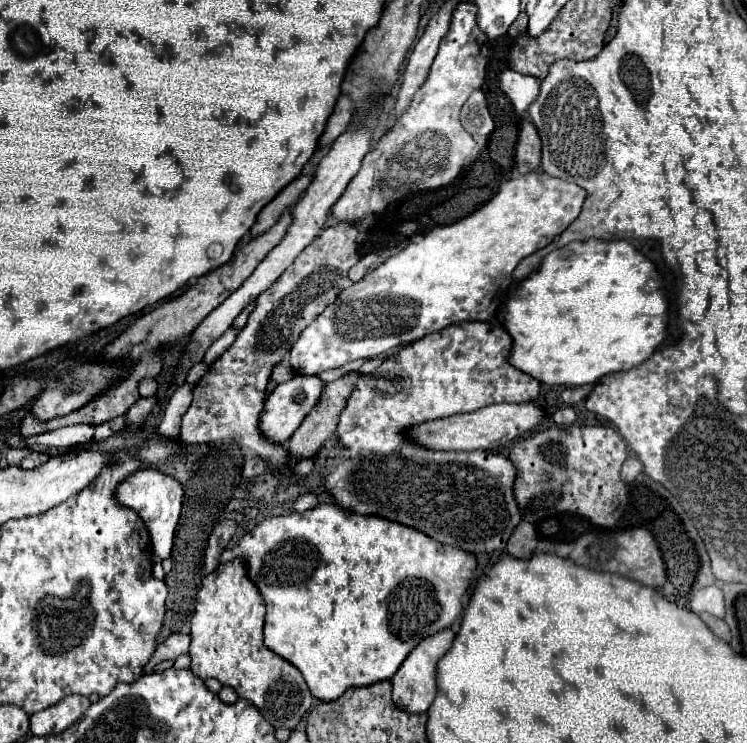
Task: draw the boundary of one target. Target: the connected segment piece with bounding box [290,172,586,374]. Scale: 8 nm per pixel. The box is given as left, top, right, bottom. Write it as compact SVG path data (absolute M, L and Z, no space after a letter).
M530 172L502 182L498 194L484 208L450 226L435 226L418 237L408 238L400 245L398 254L390 256L384 264L370 270L360 282L340 292L336 302L326 306L326 310L300 334L300 340L290 350L290 366L296 374L320 374L358 358L392 354L394 350L452 324L466 320L490 322L506 298L504 278L508 294L508 288L514 282L512 270L526 256L548 246L556 234L562 234L568 224L578 218L584 196L586 192L580 186L552 178L544 172Z

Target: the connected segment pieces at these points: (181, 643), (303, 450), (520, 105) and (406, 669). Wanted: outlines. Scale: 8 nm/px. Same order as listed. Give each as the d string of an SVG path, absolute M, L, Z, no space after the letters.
M172 634L168 640L164 640L152 654L150 662L144 666L144 672L152 672L156 664L160 664L166 658L176 660L180 654L186 654L190 648L190 634Z
M348 372L342 378L326 384L324 396L316 408L304 418L300 428L288 440L292 456L314 456L318 448L336 432L340 414L358 382L358 372Z
M506 68L499 76L500 88L508 98L512 98L514 110L522 118L528 118L528 108L540 94L540 84L542 84L540 78L518 74L510 68Z
M448 628L442 630L434 636L424 638L410 654L408 658L402 662L400 670L394 674L392 678L392 700L398 708L404 708L406 712L428 712L430 704L436 698L436 664L438 660L450 650L452 642L454 642L456 634Z

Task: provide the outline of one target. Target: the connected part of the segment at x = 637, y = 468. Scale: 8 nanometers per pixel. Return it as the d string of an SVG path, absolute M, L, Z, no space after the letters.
M626 458L626 462L622 464L622 480L626 484L634 482L634 478L642 472L642 464L636 458Z

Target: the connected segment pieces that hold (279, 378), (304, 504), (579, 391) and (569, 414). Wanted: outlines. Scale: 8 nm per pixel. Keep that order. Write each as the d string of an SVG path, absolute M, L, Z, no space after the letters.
M286 362L276 364L276 368L274 368L274 372L272 372L272 380L277 384L288 382L292 376L294 376L294 372L292 372L292 368L290 368Z
M308 492L308 494L302 494L302 496L294 502L294 510L296 510L296 512L304 512L304 510L314 508L316 504L318 504L318 496L312 494L312 492Z
M580 386L580 388L566 388L564 392L562 392L562 400L566 402L566 404L576 404L576 402L580 402L582 398L586 398L586 390Z
M564 406L564 408L560 408L560 410L556 410L556 412L552 414L552 420L554 420L558 426L570 426L570 424L574 422L574 418L576 418L576 414L574 414L574 410L568 408L568 406Z

